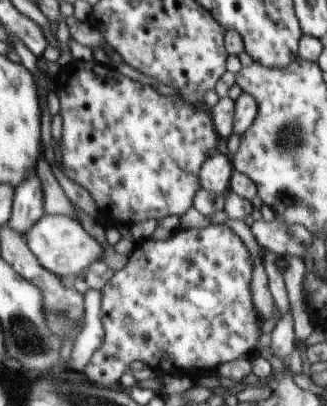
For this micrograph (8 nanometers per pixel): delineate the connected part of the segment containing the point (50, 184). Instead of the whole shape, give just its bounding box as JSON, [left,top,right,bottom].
[37,147,77,219]

